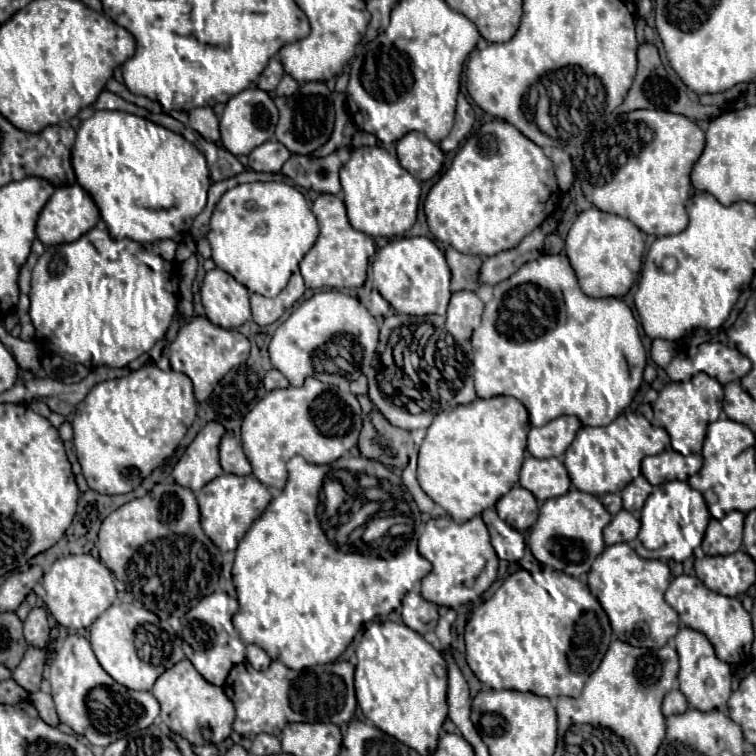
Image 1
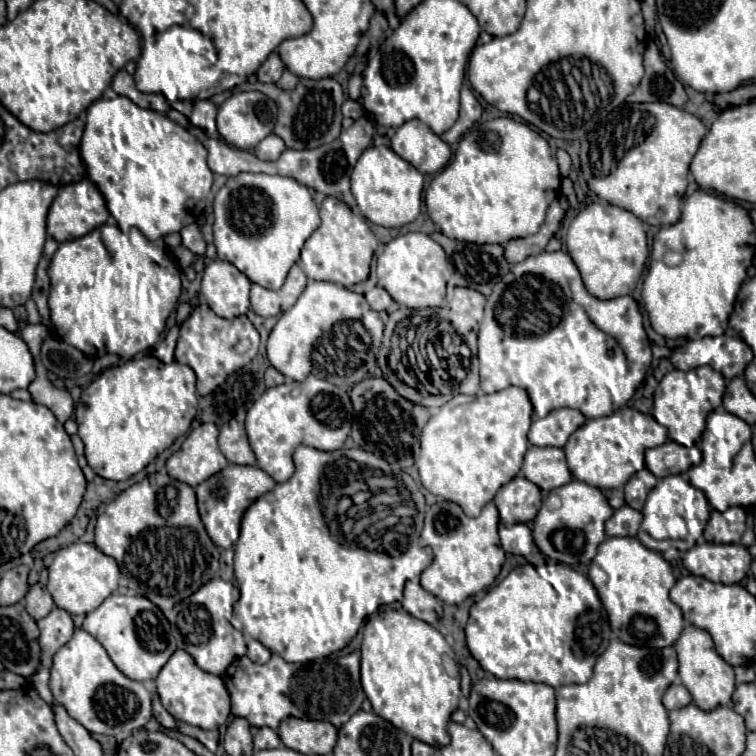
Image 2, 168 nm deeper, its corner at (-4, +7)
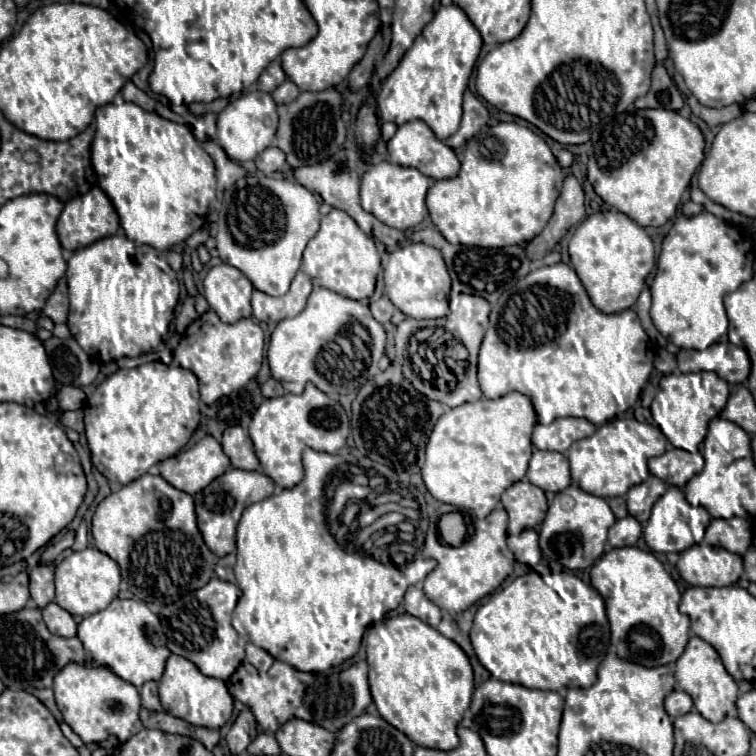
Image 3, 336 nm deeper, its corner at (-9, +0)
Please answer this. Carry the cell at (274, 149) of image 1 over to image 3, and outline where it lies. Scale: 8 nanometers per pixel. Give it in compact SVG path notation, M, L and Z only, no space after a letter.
M267 147L267 149L255 159L255 165L257 165L257 169L263 171L265 175L271 175L271 173L279 171L279 169L285 165L283 151L277 149L277 147Z

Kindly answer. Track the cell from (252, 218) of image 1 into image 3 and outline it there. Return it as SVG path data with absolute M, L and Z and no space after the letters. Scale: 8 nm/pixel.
M253 171L249 177L237 181L235 187L223 197L215 237L219 257L223 263L237 267L253 283L255 289L279 297L287 293L291 279L301 265L301 255L307 241L319 231L319 217L319 203L309 189L291 179L275 179L263 175L261 171Z

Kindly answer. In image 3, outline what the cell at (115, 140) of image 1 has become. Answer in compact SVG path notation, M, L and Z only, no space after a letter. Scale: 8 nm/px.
M109 103L95 111L97 131L91 145L91 163L95 167L99 187L113 201L125 235L137 245L151 245L157 251L183 243L197 231L207 215L209 203L215 199L215 167L193 133L179 123L149 113L135 103Z

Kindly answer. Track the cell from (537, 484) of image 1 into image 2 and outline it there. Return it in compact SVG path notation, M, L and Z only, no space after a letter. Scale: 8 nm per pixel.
M530 446L524 456L522 474L542 492L550 492L572 480L562 448Z

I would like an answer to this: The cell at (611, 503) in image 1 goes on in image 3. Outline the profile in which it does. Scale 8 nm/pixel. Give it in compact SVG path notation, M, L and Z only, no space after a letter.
M613 497L613 499L607 499L613 515L617 519L623 519L627 515L627 505L625 505L625 497Z

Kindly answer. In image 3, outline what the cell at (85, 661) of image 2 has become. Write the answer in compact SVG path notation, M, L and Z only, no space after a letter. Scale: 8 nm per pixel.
M67 665L55 675L55 703L65 719L65 723L83 739L83 743L101 743L109 735L127 741L143 729L139 725L141 699L137 687L117 677L111 669L99 665Z

